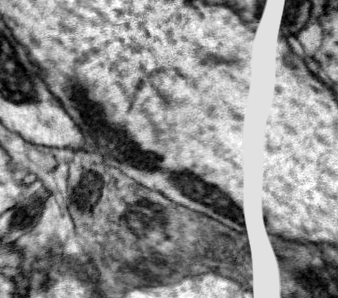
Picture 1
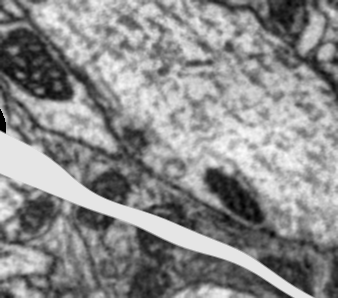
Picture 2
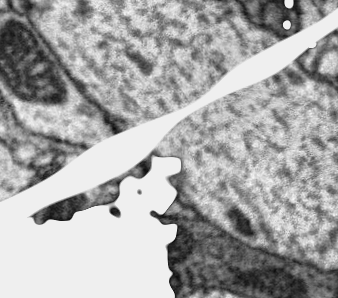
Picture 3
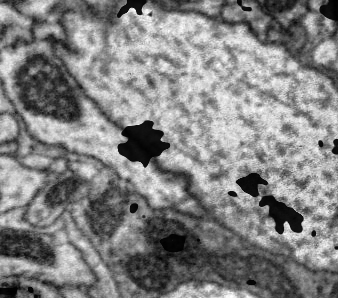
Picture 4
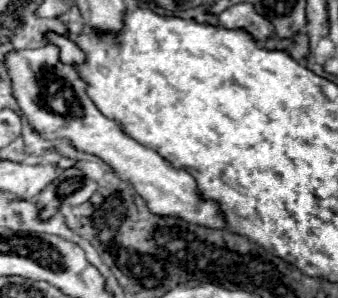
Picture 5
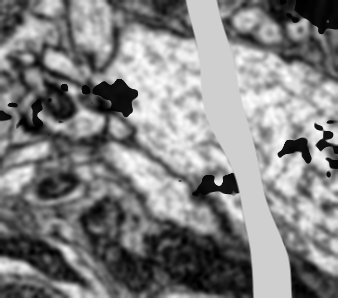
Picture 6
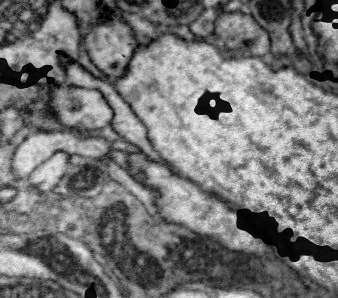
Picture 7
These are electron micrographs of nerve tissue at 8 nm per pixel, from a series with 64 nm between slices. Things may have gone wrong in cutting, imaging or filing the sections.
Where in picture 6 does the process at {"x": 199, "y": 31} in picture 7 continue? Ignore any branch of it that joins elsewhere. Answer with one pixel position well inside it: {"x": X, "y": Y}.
{"x": 225, "y": 11}

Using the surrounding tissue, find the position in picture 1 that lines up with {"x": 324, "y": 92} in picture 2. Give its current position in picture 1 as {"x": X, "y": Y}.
{"x": 332, "y": 101}

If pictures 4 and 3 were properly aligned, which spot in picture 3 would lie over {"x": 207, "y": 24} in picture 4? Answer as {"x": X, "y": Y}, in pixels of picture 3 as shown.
{"x": 195, "y": 6}

